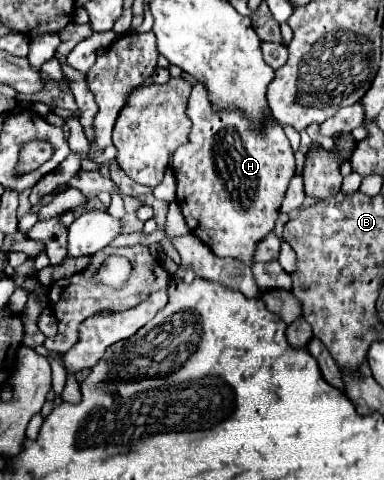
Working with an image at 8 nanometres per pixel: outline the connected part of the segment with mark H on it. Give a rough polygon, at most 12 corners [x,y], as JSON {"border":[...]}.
{"border":[[193,87],[177,203],[217,257],[251,265],[295,157],[279,121]]}

